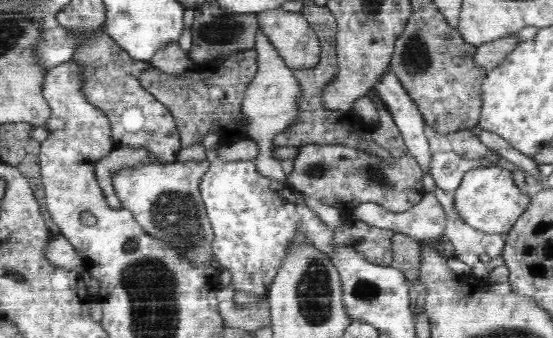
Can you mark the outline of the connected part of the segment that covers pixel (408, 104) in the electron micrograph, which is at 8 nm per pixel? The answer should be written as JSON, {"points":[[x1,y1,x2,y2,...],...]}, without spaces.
{"points":[[385,72,383,76,384,79,372,88,372,92,387,105,387,110,392,114,393,121,400,129,409,151,415,156,421,169,430,174,433,153,429,149,424,117,407,90,398,81,395,72]]}

